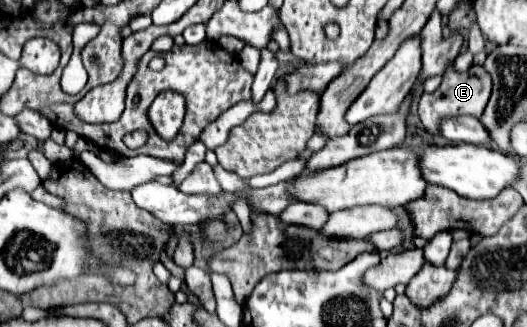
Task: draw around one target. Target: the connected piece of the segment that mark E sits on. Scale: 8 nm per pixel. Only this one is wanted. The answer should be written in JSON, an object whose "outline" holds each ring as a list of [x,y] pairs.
{"outline":[[[449,64],[447,72],[443,74],[443,84],[433,94],[423,94],[419,100],[419,118],[425,130],[431,134],[441,134],[443,118],[453,118],[461,114],[479,118],[491,96],[491,76],[485,74],[483,66],[473,66],[467,72],[455,72],[451,66],[453,64]]]}

